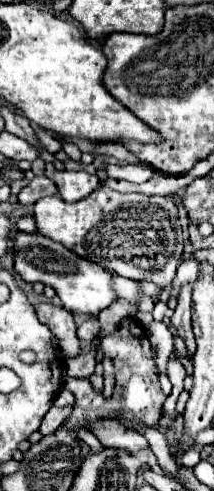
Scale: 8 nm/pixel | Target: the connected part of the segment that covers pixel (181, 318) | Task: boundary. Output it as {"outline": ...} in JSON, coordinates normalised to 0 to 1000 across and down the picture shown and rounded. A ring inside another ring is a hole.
{"outline":[[[864,580],[836,597],[836,617],[799,642],[799,662],[827,670],[836,686],[874,703],[874,731],[902,735],[921,703],[911,703],[911,686],[893,674],[893,580]]]}

